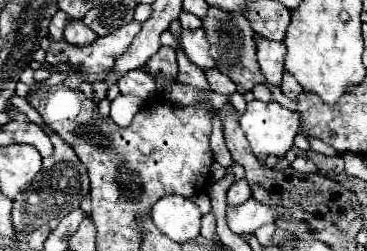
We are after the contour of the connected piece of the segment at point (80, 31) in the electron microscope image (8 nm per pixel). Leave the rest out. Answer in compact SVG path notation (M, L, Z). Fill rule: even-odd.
M74 20L64 30L64 40L72 46L86 46L86 44L92 44L96 38L98 36L88 26L84 26L80 20Z

